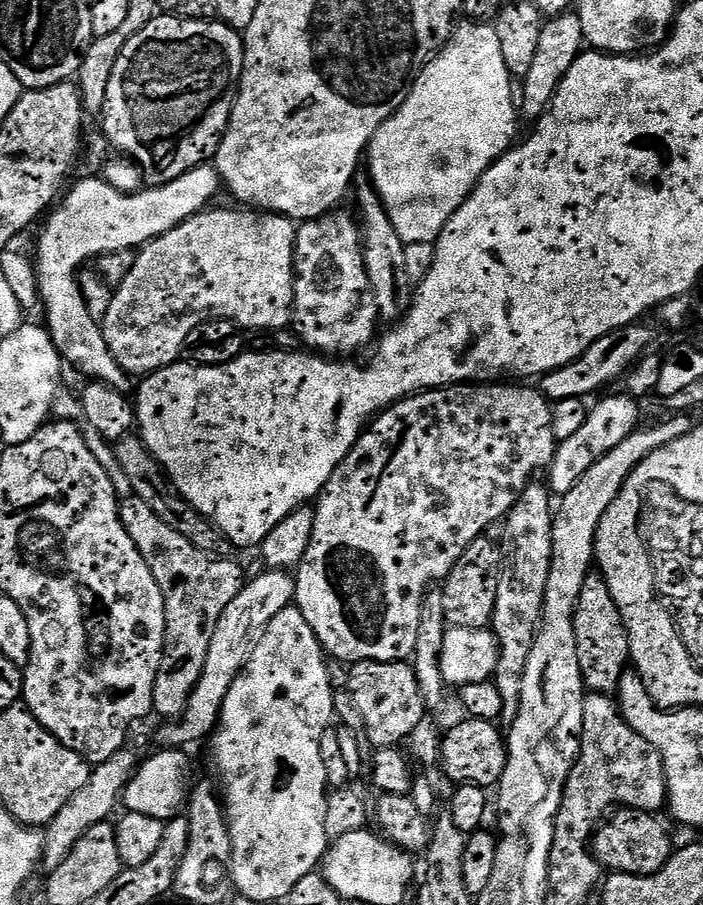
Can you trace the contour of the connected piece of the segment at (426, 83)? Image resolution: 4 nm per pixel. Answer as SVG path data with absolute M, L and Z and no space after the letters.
M488 22L461 23L448 43L419 69L407 89L406 102L374 134L366 153L370 183L405 244L436 241L448 219L466 202L481 174L513 147L518 108L514 96L512 100L512 84L514 77L508 73L506 58L502 58L495 27Z

